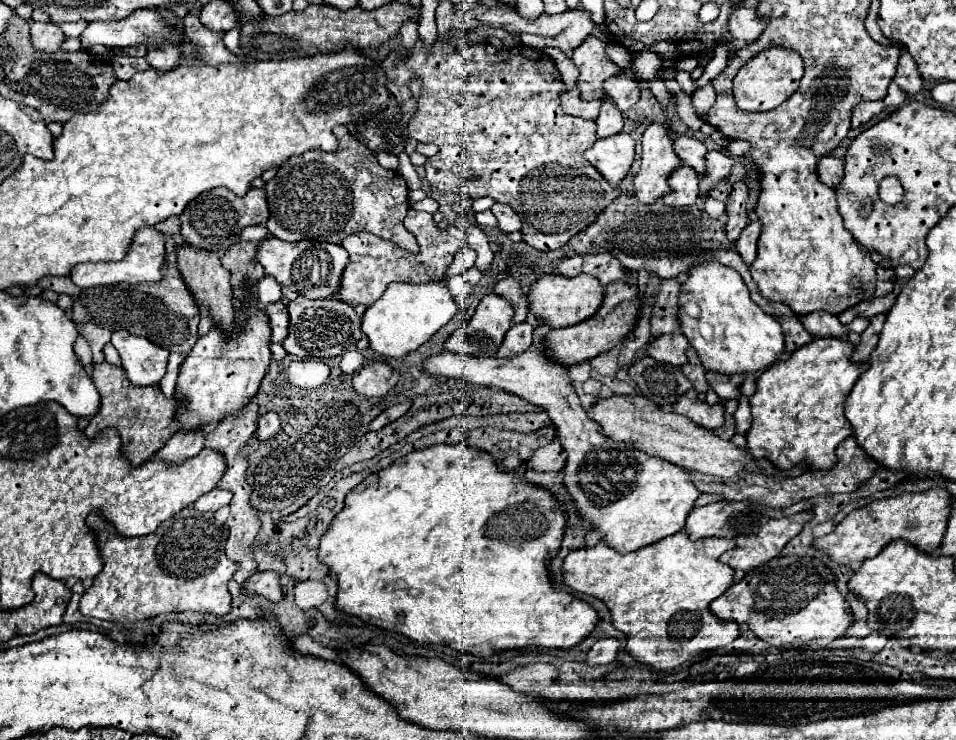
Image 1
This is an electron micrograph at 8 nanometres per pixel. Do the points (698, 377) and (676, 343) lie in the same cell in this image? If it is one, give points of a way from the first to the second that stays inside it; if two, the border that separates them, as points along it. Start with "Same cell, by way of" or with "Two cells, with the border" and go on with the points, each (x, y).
Two cells, with the border (681, 367), (682, 365), (685, 365), (688, 362), (686, 351), (688, 350), (689, 346)

